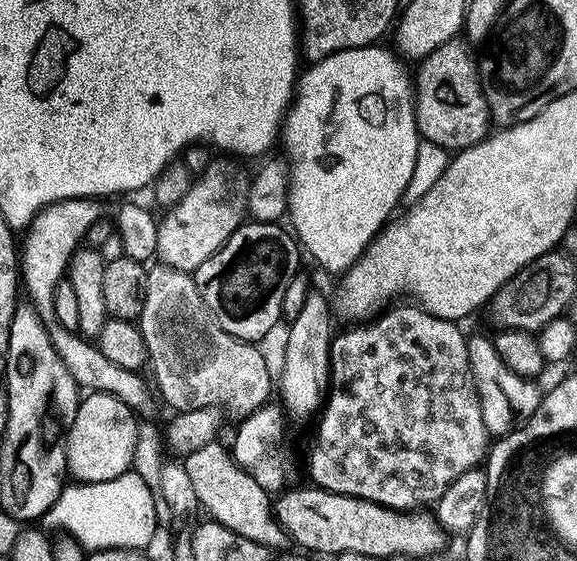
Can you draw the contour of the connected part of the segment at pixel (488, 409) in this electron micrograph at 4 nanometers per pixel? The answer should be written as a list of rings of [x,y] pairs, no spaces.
[[[471,336],[467,340],[466,346],[468,347],[470,370],[474,375],[474,385],[478,388],[484,423],[490,434],[501,439],[529,421],[530,416],[538,410],[538,405],[542,402],[543,390],[538,390],[534,386],[537,384],[531,378],[516,375],[516,371],[512,371],[512,367],[508,367],[508,363],[504,363],[504,359],[500,359],[493,340],[489,336]]]

